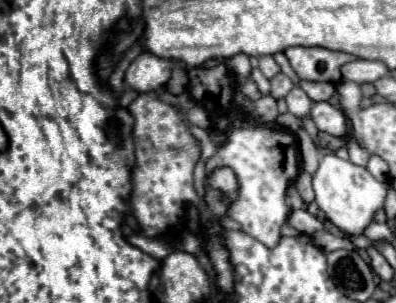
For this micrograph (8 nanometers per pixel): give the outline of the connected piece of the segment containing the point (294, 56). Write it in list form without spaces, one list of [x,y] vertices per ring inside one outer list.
[[[287,48],[285,56],[289,58],[293,70],[301,80],[327,80],[327,82],[339,82],[341,74],[339,68],[355,56],[345,52],[333,52],[327,48]]]

